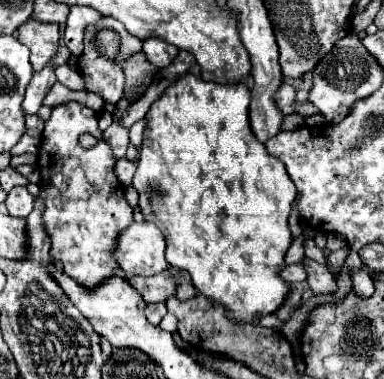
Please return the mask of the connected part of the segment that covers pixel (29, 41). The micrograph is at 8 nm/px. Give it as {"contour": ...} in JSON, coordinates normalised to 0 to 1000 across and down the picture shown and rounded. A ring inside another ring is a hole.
{"contour":[[[76,50],[44,77],[44,98],[81,135],[86,187],[107,187],[107,177],[117,177],[128,156],[148,140],[154,66]]]}

